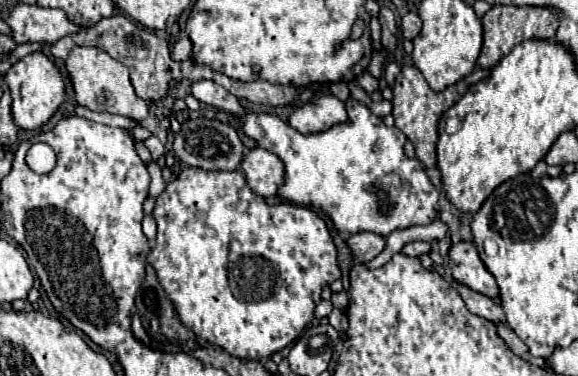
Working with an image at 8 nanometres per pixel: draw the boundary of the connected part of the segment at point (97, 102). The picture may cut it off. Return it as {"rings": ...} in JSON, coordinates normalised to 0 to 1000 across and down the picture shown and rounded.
{"rings":[[[131,125],[131,130],[125,130],[121,152],[114,157],[114,184],[121,194],[135,279],[152,285],[156,295],[170,295],[170,301],[218,306],[235,322],[253,316],[256,274],[232,247],[221,184],[208,162],[194,157],[187,141],[180,141],[166,125]]]}

